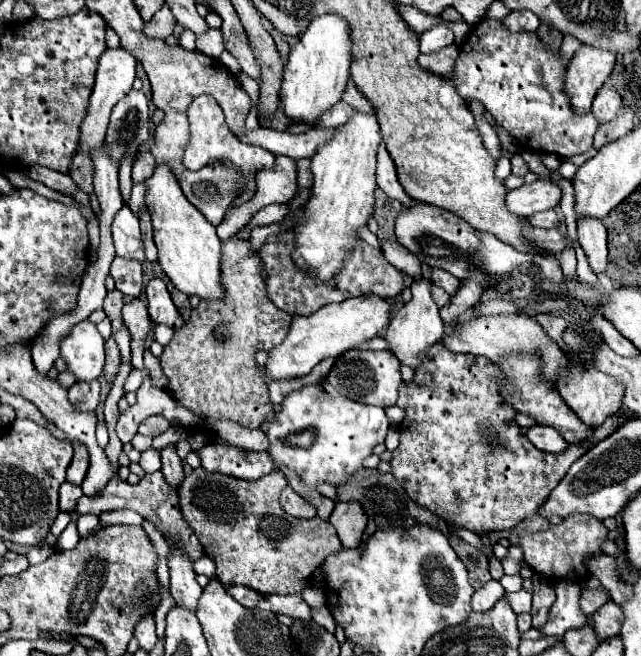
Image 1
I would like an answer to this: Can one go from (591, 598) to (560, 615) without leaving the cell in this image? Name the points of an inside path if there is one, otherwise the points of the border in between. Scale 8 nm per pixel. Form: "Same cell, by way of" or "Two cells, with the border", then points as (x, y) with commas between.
Two cells, with the border (582, 587), (580, 607), (586, 612), (586, 615), (589, 615), (590, 617)

